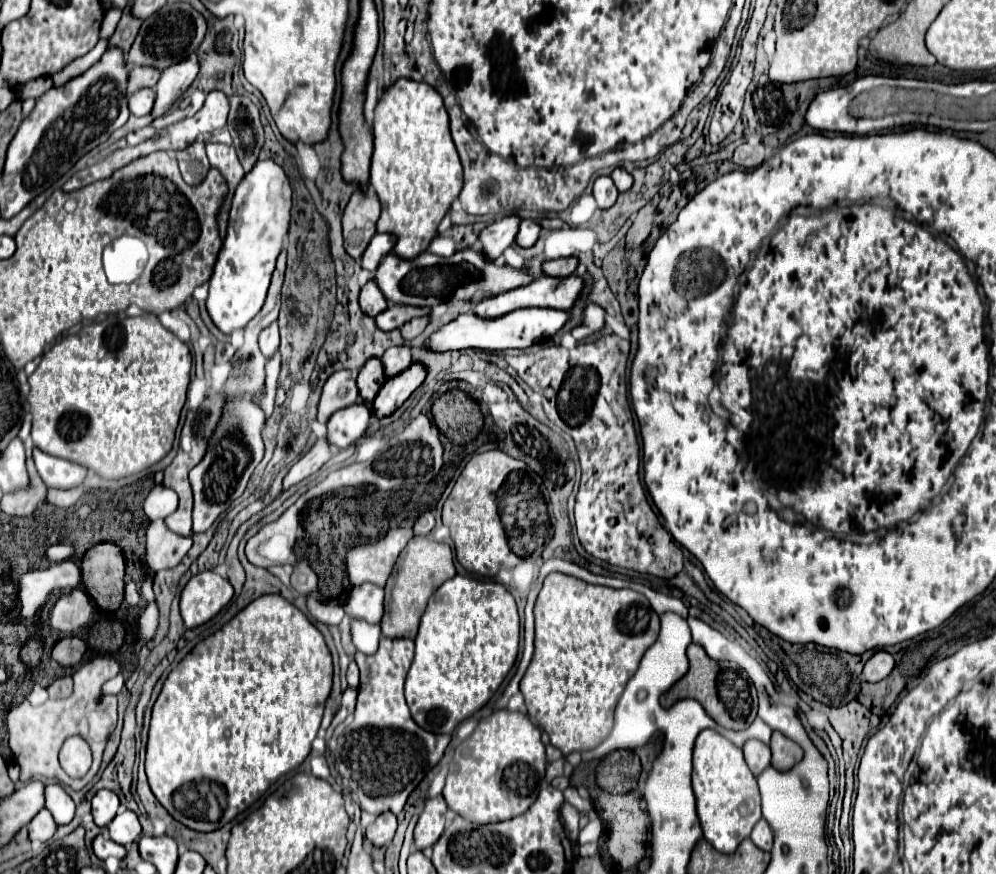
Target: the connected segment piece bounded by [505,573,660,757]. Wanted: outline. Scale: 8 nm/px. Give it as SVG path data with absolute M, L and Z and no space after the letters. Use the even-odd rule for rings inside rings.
M550 573L546 577L534 607L534 615L534 659L530 661L530 667L520 682L520 694L513 696L505 709L526 715L530 723L540 729L540 739L542 732L548 733L550 743L558 747L564 757L568 757L572 751L594 749L610 735L616 703L628 679L636 673L644 651L656 641L660 631L660 617L642 593L632 589L590 585L564 573Z

